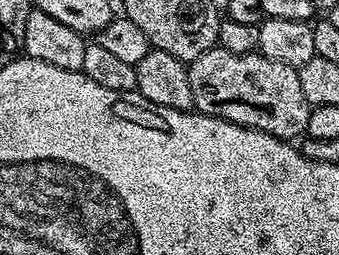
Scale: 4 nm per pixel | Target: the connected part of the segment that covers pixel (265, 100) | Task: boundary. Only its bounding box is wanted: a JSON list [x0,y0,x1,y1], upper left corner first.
[187,44,312,140]

